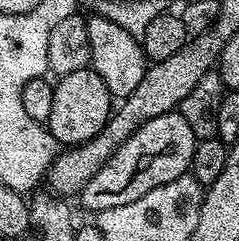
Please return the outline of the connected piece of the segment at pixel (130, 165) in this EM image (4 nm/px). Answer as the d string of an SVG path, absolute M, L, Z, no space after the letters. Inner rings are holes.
M181 112L156 115L156 119L148 119L128 138L114 156L84 186L80 194L82 205L91 211L108 207L124 207L124 203L132 203L140 199L140 195L148 195L156 187L164 187L164 183L172 183L176 179L187 176L196 138L192 127L184 123Z

